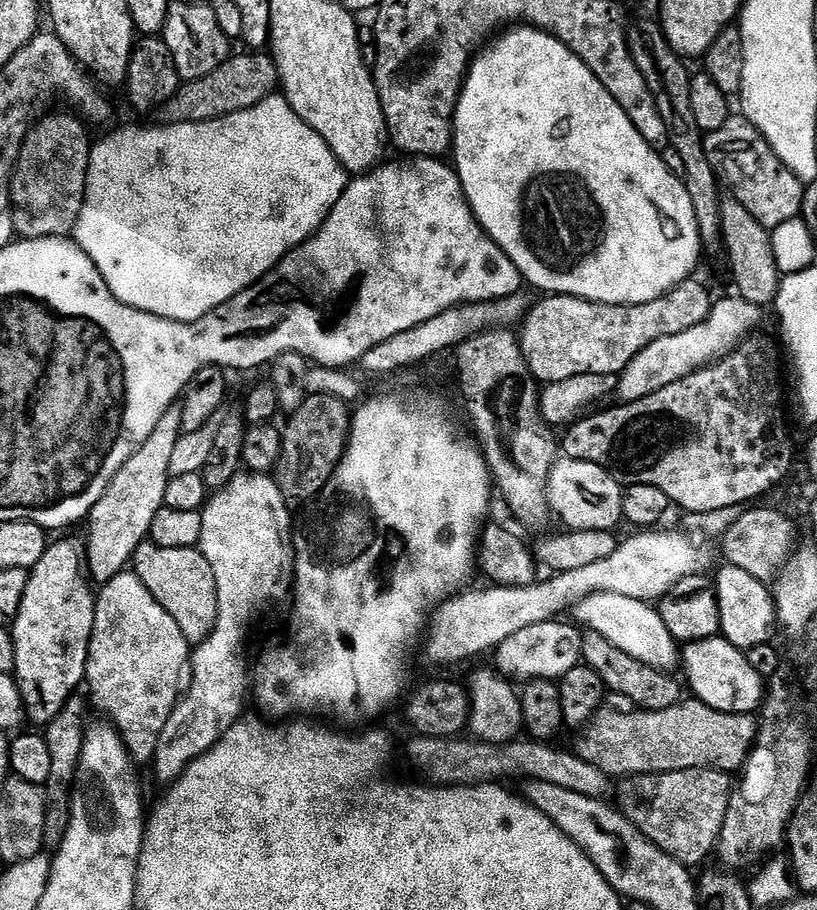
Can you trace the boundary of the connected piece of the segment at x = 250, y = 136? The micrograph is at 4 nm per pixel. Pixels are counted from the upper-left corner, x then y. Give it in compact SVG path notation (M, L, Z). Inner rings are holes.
M283 94L268 96L262 102L258 102L258 106L254 106L250 110L242 110L238 114L230 114L226 118L203 120L197 124L174 124L164 122L161 123L161 125L161 128L128 128L125 132L116 132L113 136L109 136L108 134L95 141L95 144L92 145L92 153L90 154L90 162L88 164L88 177L86 178L86 186L84 187L84 205L82 206L80 217L76 223L74 239L76 243L79 244L81 250L94 262L94 266L98 266L98 270L102 274L106 286L110 286L112 293L117 296L123 304L128 304L131 308L137 308L143 312L154 314L160 317L161 320L181 320L188 324L191 320L197 320L206 314L210 314L218 306L227 304L228 301L234 299L239 292L245 292L251 284L259 284L262 277L264 277L267 272L271 272L272 269L279 264L283 256L288 255L288 253L294 251L297 246L316 235L317 230L324 225L324 219L331 214L334 210L334 206L342 198L344 191L347 190L350 183L350 176L344 165L341 164L340 159L333 154L332 147L292 109L287 96Z

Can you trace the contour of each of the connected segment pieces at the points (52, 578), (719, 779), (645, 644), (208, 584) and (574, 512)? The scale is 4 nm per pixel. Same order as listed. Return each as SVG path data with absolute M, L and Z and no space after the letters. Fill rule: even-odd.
M60 540L57 542L49 543L48 549L42 554L42 558L36 563L32 569L30 569L30 575L28 578L28 585L24 591L24 597L20 603L20 609L16 611L16 619L11 621L10 633L12 637L13 646L15 648L15 667L14 667L14 679L18 687L20 688L20 696L24 699L24 706L26 709L26 716L29 721L33 720L34 723L40 724L40 726L47 726L51 723L52 719L63 710L69 699L74 696L75 690L79 684L85 683L86 677L84 671L88 665L88 651L90 650L90 642L92 641L92 631L94 630L94 618L96 617L96 601L98 599L97 593L92 592L90 585L84 581L84 572L86 576L86 568L80 565L80 556L82 560L82 552L79 552L74 545L68 540Z
M687 768L681 772L658 772L650 776L635 777L631 781L632 793L628 796L626 815L637 828L647 832L652 840L681 864L700 864L711 852L717 851L723 826L730 820L728 809L734 802L728 795L728 775L719 768Z
M602 592L586 597L576 605L575 619L581 625L588 625L596 632L612 639L613 649L628 656L638 658L655 668L672 670L681 663L682 652L672 631L666 626L663 615L655 612L653 605L646 600L626 598L617 592Z
M145 542L135 554L134 571L146 590L150 590L150 594L154 594L154 598L174 617L178 626L182 626L182 634L186 634L189 645L200 645L215 630L218 586L215 585L214 570L199 547L163 548Z
M572 460L559 469L565 483L564 491L559 495L555 507L569 520L576 530L589 532L602 530L610 532L619 529L624 516L629 515L628 488L608 468L595 464L592 460Z

